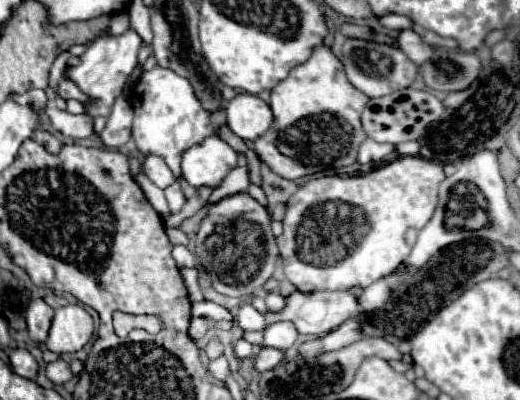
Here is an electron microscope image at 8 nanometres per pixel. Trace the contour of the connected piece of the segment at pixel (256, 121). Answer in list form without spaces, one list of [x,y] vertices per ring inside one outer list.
[[[240,93],[226,103],[228,127],[240,139],[256,139],[264,135],[272,123],[270,105],[252,93]]]

